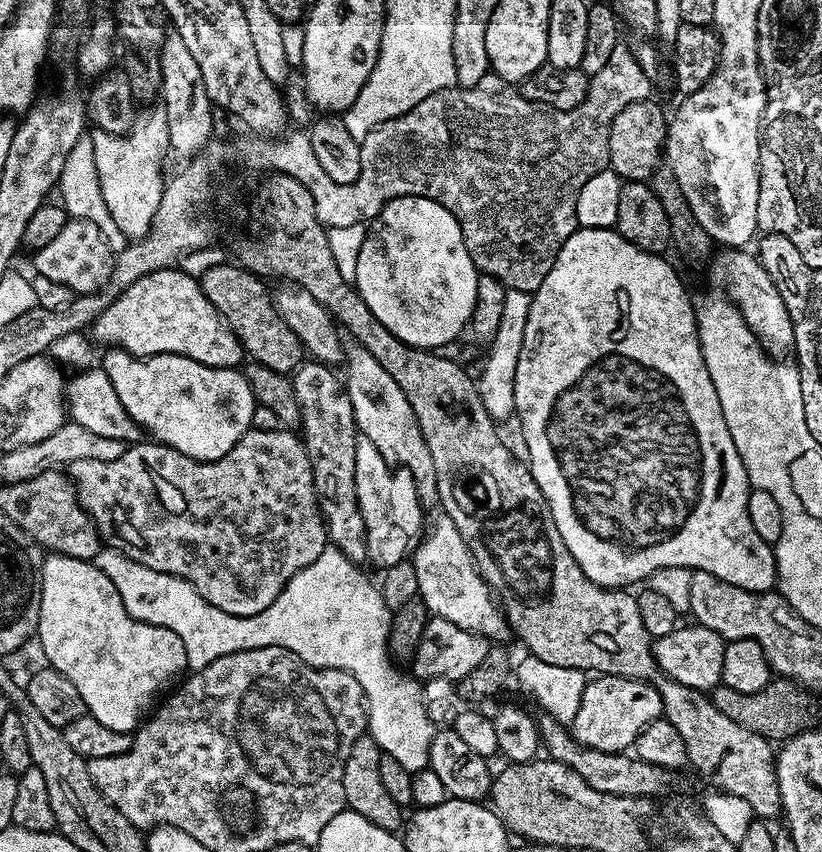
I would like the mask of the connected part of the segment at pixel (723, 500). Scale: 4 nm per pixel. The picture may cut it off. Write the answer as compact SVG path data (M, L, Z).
M577 227L576 232L570 234L570 238L566 238L562 250L558 250L558 258L554 262L550 274L546 278L542 278L542 286L538 286L538 290L531 293L530 318L526 318L526 334L522 338L522 354L518 354L518 370L514 370L515 415L518 420L520 416L520 428L524 431L524 444L528 447L526 463L532 470L534 482L538 482L538 490L542 490L542 494L550 506L550 514L554 518L554 526L558 526L558 534L562 534L562 542L566 542L566 550L570 550L570 554L574 554L574 562L578 562L578 566L582 566L582 574L586 574L586 578L590 578L590 582L594 582L603 588L624 590L632 586L628 584L637 583L636 585L639 585L641 582L647 581L648 577L654 574L654 570L662 570L666 566L682 566L683 568L691 568L693 572L714 574L714 578L722 578L722 582L730 582L730 586L738 586L742 590L771 592L778 584L776 553L773 545L762 542L762 538L758 538L754 525L750 523L750 510L748 509L750 485L746 474L746 466L738 454L738 446L734 446L734 438L730 438L730 430L726 426L726 418L722 414L722 402L718 402L718 390L714 390L714 382L710 378L710 370L706 370L704 365L704 355L700 349L700 334L696 330L694 300L691 295L688 297L688 292L684 289L684 284L680 281L679 274L664 259L663 255L655 252L638 250L638 246L626 242L626 238L622 238L619 232L611 228Z

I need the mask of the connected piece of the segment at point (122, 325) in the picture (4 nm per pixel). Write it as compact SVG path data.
M165 270L163 272L148 272L146 278L134 282L132 288L116 298L108 311L100 315L99 320L91 325L90 336L97 345L108 348L122 348L133 354L159 354L175 352L203 362L211 368L236 368L245 363L245 350L232 333L232 328L222 317L220 311L204 296L200 281L188 272L180 270Z

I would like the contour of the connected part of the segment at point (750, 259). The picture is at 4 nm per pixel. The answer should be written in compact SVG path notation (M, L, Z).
M724 250L711 261L712 276L721 284L723 295L735 304L741 318L748 324L749 330L756 335L757 341L765 352L776 358L793 351L794 326L790 322L790 313L786 310L786 302L782 302L782 294L774 286L770 274L761 266L759 259L748 250Z

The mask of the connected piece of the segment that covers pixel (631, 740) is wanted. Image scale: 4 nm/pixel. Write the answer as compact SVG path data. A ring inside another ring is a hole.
M600 674L585 683L582 702L578 714L574 714L570 731L576 743L584 748L627 753L635 745L638 734L663 714L662 694L655 683Z

